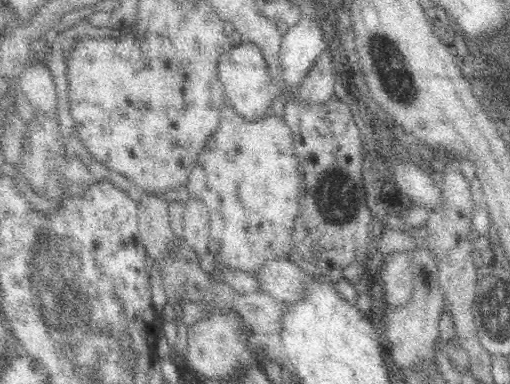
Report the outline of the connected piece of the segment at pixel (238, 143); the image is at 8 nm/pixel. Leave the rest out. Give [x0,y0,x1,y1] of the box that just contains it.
[184,106,301,275]

